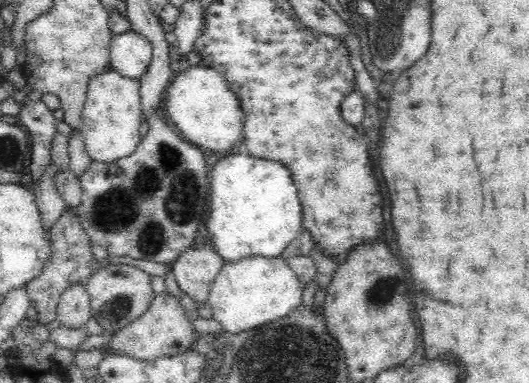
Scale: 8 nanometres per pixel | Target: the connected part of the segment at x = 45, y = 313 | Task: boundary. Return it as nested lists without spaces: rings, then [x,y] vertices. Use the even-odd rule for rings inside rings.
[[[65,213],[51,228],[53,256],[46,262],[44,273],[25,286],[26,296],[30,305],[36,310],[36,323],[46,327],[57,320],[57,308],[60,296],[73,283],[86,284],[89,279],[99,272],[103,265],[92,253],[92,242],[83,230],[76,214]]]

